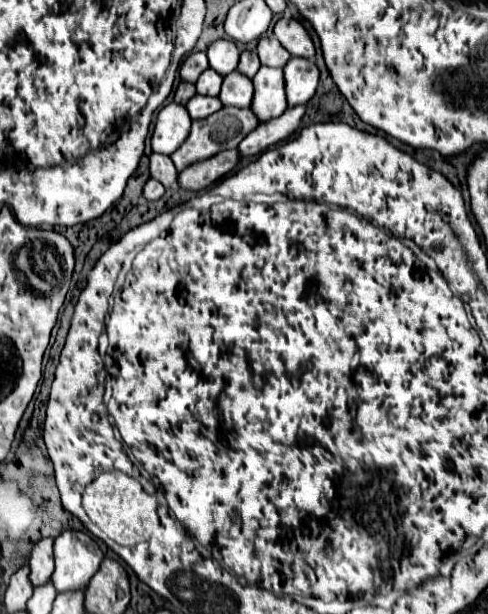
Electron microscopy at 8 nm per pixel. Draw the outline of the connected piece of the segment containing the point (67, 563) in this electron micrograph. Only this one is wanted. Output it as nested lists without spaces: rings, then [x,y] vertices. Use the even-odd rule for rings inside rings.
[[[65,530],[55,538],[53,556],[55,572],[51,584],[59,594],[87,588],[103,560],[99,544],[89,534],[77,530]]]

